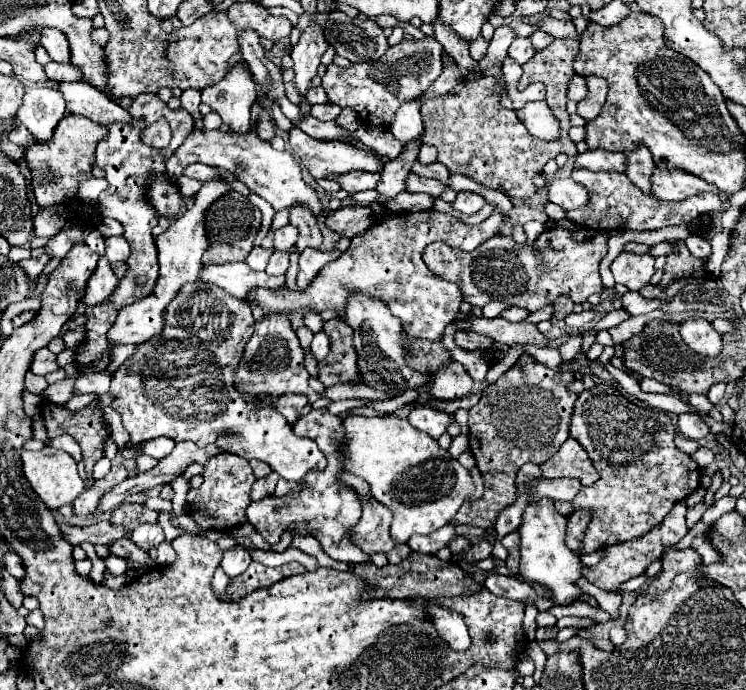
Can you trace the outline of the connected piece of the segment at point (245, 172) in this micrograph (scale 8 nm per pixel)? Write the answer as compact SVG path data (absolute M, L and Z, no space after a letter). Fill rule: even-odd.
M191 131L183 145L165 159L165 167L171 179L179 179L183 169L191 163L205 163L211 167L221 167L225 171L233 171L239 181L243 181L253 193L263 197L275 211L289 209L295 203L307 205L315 215L321 209L321 197L303 181L301 167L289 149L277 151L269 143L257 139L255 131L247 131L243 135L235 135L233 131Z

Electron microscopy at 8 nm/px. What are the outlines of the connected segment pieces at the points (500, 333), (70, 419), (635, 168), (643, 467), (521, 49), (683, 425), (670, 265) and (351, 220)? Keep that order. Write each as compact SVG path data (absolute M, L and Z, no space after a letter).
M463 315L453 319L453 325L457 331L473 331L485 337L491 337L497 343L521 343L521 345L537 345L547 347L547 339L537 331L535 325L521 321L521 323L509 323L501 317L487 319L487 317L475 317L475 315Z
M45 403L43 405L43 419L45 419L45 425L47 425L47 433L49 437L57 437L57 435L71 435L79 447L83 449L83 461L85 461L85 469L87 469L87 479L93 481L93 465L103 457L103 441L105 437L109 437L109 427L103 419L103 411L99 409L97 403L91 403L87 405L85 409L81 411L67 411L63 409L61 405L55 405L55 403Z
M641 145L635 151L627 151L627 177L641 189L645 195L651 195L651 173L655 169L653 157Z
M607 381L577 397L571 437L581 443L601 475L597 483L583 487L571 501L575 509L593 509L593 521L583 541L585 549L579 555L643 537L667 517L677 501L699 487L699 467L675 447L675 427L669 415L637 407Z
M517 37L513 43L511 43L511 47L509 47L509 57L513 57L517 63L525 63L525 61L529 61L533 55L535 55L537 51L535 51L535 47L533 47L533 43L531 43L531 39L529 37Z
M681 413L677 421L677 429L687 439L703 439L709 433L707 423L697 413Z
M673 241L673 251L667 255L667 263L665 263L665 275L661 279L661 283L655 285L647 285L643 287L639 293L647 299L661 299L661 301L671 301L673 295L689 283L691 277L701 277L703 275L703 267L705 261L695 259L689 249L685 247L683 241Z
M353 205L353 207L341 207L337 211L333 211L333 215L325 217L325 227L339 233L341 237L353 239L361 233L365 233L365 229L369 229L373 225L373 209L365 207L365 205Z

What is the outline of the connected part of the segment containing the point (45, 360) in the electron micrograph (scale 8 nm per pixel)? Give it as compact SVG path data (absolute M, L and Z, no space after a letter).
M39 349L35 353L35 359L31 363L31 373L35 375L47 375L47 373L53 373L57 371L57 355L51 353L49 349Z

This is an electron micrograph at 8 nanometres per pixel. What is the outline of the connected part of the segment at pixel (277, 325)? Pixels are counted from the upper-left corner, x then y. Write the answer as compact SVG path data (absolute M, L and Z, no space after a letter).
M265 315L255 323L255 333L247 343L243 361L235 373L237 389L241 393L269 393L269 395L283 395L283 393L303 393L309 401L319 399L315 391L309 389L309 373L303 365L303 349L291 327L287 315Z

